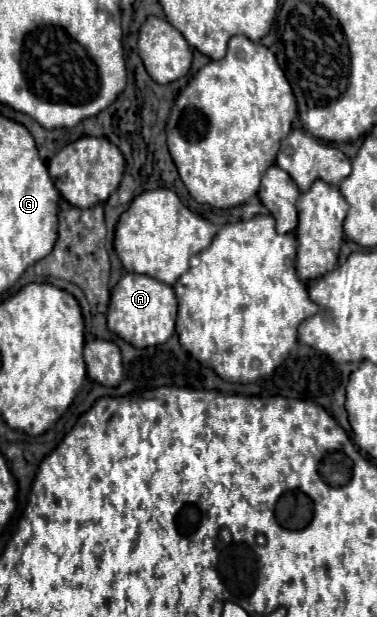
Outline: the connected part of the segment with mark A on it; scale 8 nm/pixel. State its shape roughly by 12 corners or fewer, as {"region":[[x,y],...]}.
{"region":[[126,273],[112,291],[108,327],[144,349],[174,335],[170,285]]}

